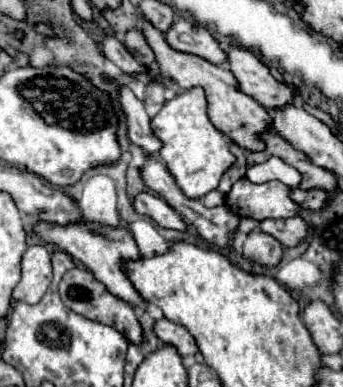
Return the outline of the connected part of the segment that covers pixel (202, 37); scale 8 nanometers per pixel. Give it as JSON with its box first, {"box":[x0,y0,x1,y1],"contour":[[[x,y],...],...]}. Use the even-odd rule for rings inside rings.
{"box":[167,18,227,64],"contour":[[[183,18],[175,20],[175,24],[167,32],[167,42],[175,50],[201,56],[213,64],[221,64],[227,60],[225,52],[217,46],[215,38],[205,28],[191,24]]]}

